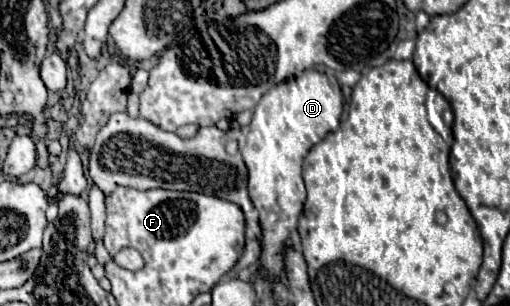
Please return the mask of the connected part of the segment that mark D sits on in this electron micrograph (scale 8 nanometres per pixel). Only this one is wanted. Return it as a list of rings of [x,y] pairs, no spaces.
[[[305,70],[297,78],[283,80],[281,84],[275,84],[271,92],[267,92],[261,102],[255,106],[253,120],[249,124],[247,134],[247,146],[243,152],[247,170],[249,170],[249,196],[255,208],[259,210],[259,220],[263,226],[263,256],[261,256],[261,268],[265,268],[271,276],[279,280],[283,272],[281,252],[285,246],[291,246],[291,232],[297,228],[297,218],[303,210],[305,202],[305,184],[301,178],[301,164],[307,152],[319,144],[329,132],[339,128],[339,118],[343,112],[343,94],[337,82],[331,82],[331,78],[317,70]]]

